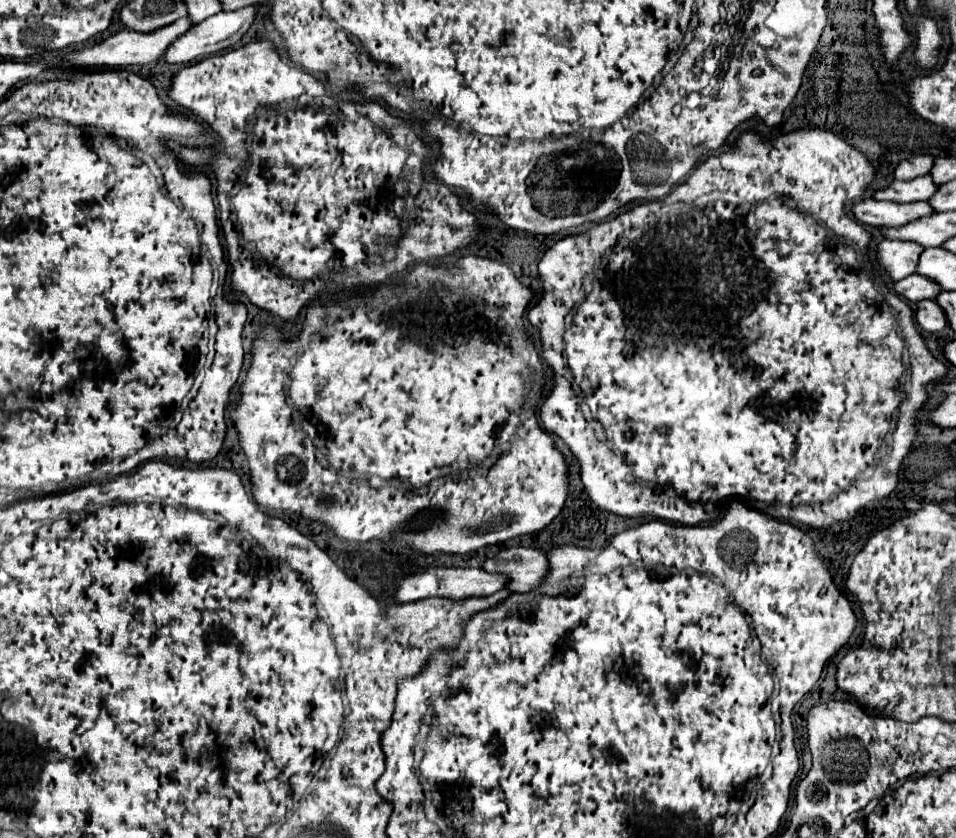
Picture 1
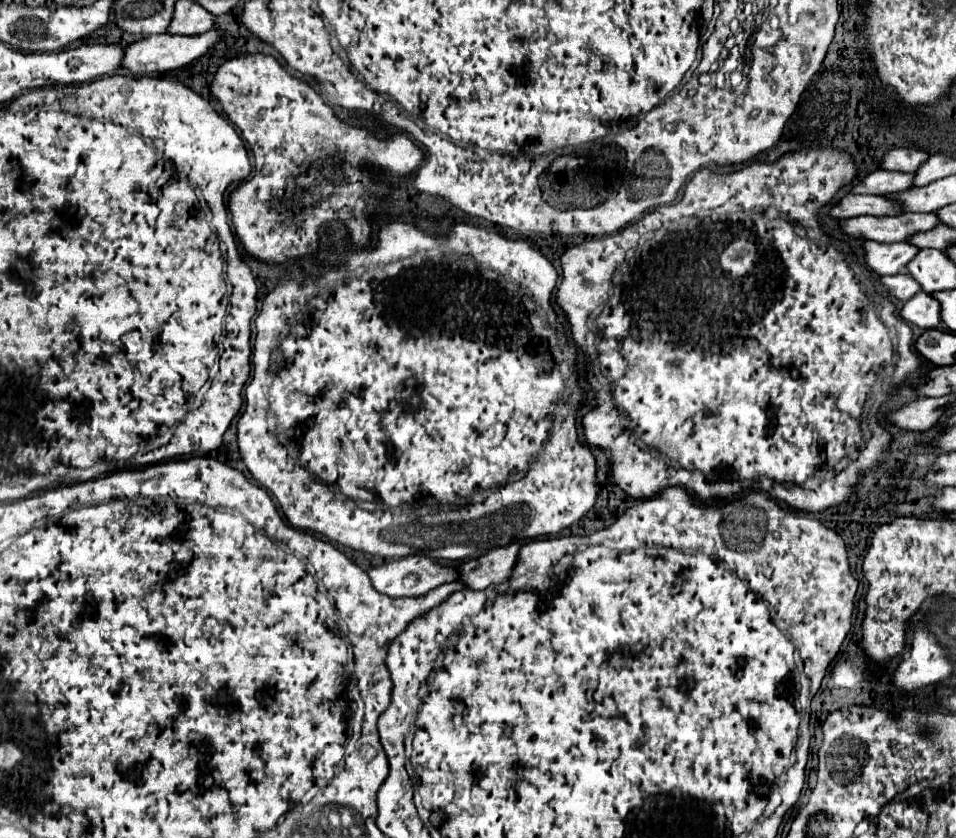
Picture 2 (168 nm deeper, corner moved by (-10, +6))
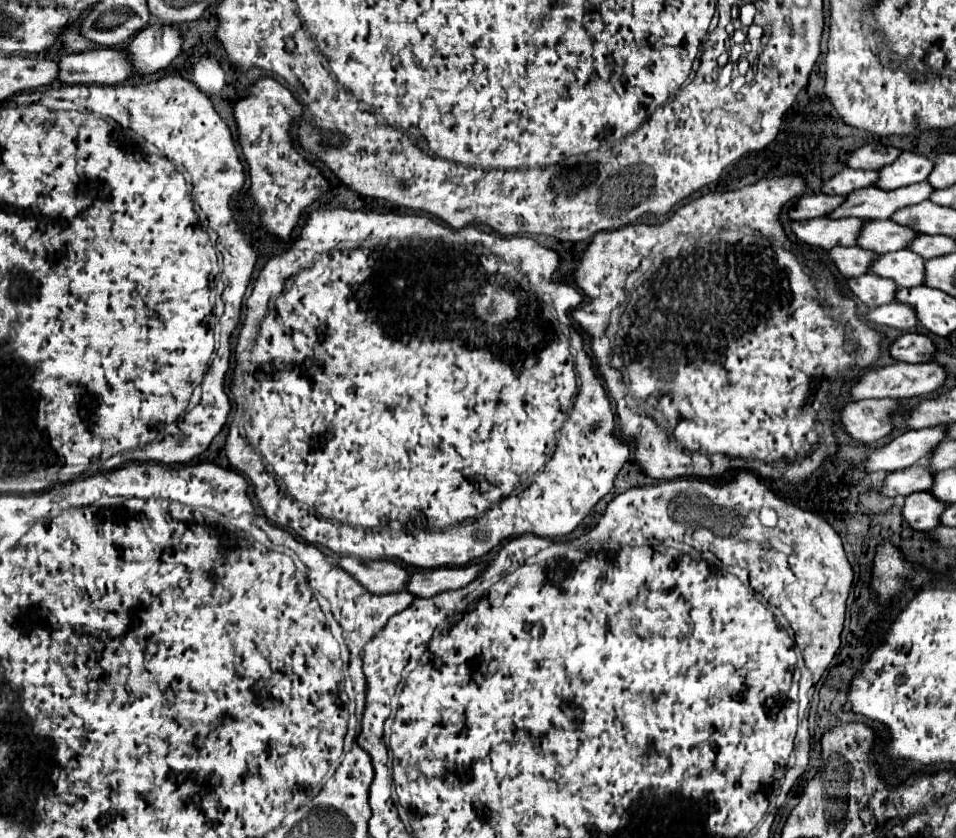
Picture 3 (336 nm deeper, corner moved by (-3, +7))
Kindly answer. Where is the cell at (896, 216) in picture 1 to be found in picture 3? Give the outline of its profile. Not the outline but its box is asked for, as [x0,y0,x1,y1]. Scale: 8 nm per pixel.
[789,193,845,221]

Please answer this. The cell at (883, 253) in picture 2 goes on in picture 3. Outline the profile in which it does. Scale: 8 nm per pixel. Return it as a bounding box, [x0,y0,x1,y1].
[829,245,879,279]

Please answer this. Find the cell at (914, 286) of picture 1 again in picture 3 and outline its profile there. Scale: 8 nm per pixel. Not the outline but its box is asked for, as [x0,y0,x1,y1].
[849,273,897,307]

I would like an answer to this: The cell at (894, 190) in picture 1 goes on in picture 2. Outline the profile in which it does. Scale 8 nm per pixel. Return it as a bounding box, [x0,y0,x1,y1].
[852,170,912,195]

